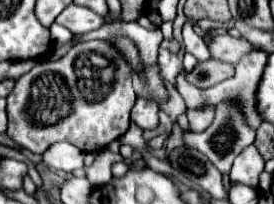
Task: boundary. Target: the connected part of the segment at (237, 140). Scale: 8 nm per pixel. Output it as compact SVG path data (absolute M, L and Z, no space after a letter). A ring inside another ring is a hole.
M219 104L211 126L199 134L185 132L183 144L205 154L221 174L229 174L235 156L247 146L245 138L255 138L255 130L245 126L237 106Z

